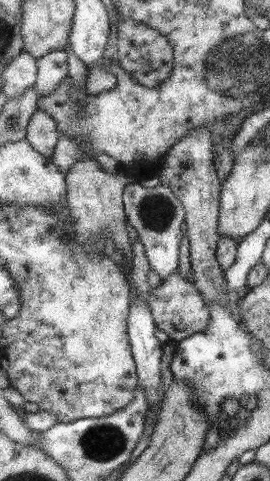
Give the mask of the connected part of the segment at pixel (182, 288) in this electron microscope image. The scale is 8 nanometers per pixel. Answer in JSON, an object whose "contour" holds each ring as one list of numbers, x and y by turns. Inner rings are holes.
{"contour":[[139,240,133,241,132,252,131,272,128,283,131,283,130,289,133,293,148,304,156,328,167,334,169,340,175,343,189,337,189,335,203,331,207,327,207,323,209,323,209,309,206,301,195,289,192,282,184,280,179,275,179,272,173,272,166,278,160,279,159,286,150,289,145,277,150,270,150,265,144,252,143,244]]}

